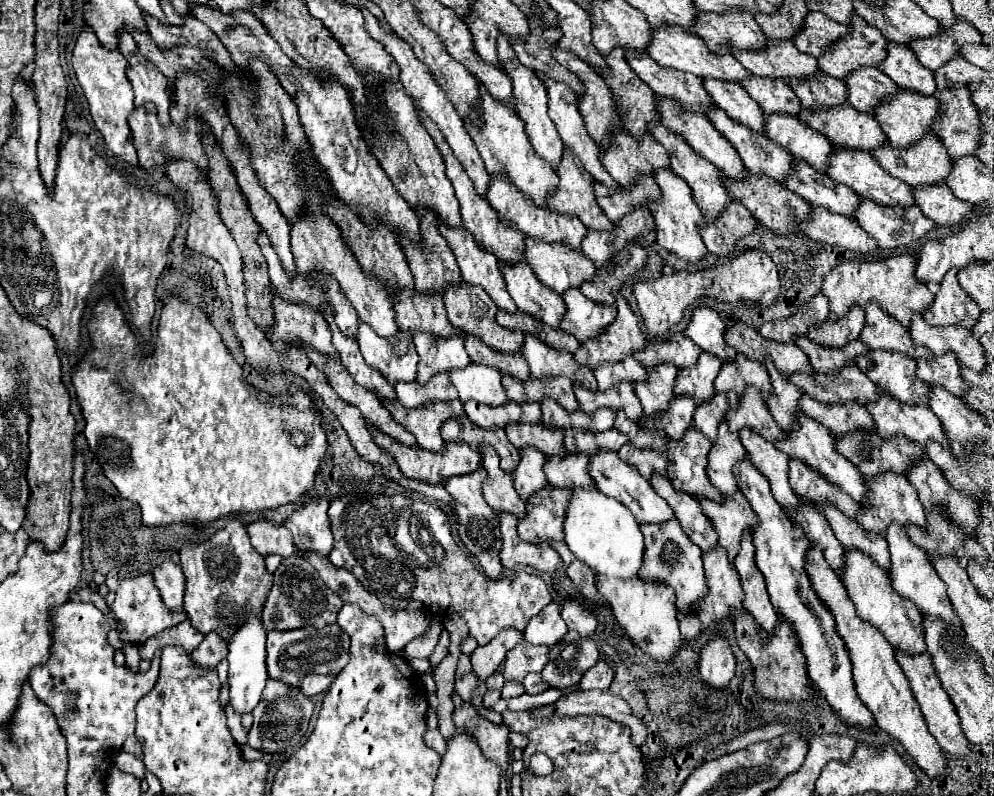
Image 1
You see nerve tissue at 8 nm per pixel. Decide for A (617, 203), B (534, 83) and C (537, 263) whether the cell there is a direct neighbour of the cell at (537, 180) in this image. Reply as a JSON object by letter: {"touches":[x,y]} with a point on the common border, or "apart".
{"A":"apart","B":{"touches":[532,146]},"C":"apart"}

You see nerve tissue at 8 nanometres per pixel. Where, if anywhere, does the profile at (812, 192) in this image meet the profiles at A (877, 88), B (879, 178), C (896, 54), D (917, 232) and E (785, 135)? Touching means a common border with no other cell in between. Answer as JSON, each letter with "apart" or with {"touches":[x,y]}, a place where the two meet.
{"A":"apart","B":{"touches":[844,185]},"C":"apart","D":{"touches":[858,208]},"E":{"touches":[811,166]}}

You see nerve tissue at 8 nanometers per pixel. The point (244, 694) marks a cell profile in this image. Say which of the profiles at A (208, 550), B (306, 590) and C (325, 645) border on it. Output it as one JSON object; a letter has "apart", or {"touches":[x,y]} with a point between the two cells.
{"A":{"touches":[241,626]},"B":{"touches":[262,624]},"C":{"touches":[266,655]}}

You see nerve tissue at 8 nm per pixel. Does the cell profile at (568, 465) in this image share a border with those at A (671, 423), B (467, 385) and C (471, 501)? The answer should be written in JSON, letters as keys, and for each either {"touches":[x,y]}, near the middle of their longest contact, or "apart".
{"A":"apart","B":"apart","C":"apart"}

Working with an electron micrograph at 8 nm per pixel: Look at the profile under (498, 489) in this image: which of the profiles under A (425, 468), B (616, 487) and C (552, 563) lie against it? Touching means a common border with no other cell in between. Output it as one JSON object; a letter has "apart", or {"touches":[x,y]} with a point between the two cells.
{"A":{"touches":[481,458]},"B":"apart","C":{"touches":[509,513]}}

